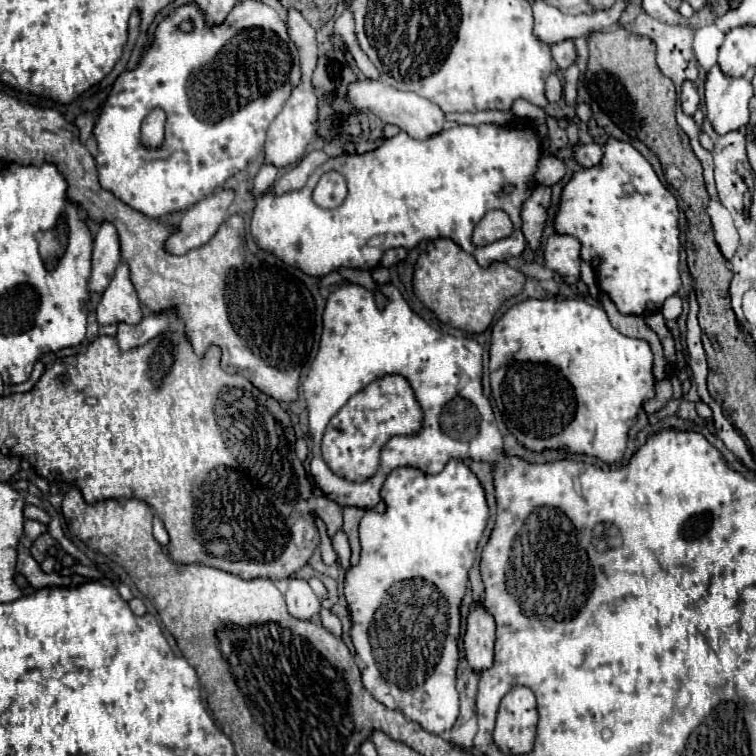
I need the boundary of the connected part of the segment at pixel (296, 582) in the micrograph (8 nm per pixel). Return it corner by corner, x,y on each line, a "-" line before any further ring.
289,578
289,590
285,592
289,614
299,620
313,620
321,612
321,600
315,596
307,580

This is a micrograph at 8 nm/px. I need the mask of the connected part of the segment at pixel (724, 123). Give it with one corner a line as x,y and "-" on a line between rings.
713,66
705,80
707,118
717,134
739,130
749,122
749,100
753,86
745,78
727,78

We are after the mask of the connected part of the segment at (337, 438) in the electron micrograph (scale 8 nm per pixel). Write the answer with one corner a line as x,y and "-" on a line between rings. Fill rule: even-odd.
399,374
377,378
367,388
349,398
349,402
331,418
321,446
323,460
337,476
351,482
365,482
375,474
375,458
379,458
385,442
395,434
419,432
421,426
423,410
415,398
411,384

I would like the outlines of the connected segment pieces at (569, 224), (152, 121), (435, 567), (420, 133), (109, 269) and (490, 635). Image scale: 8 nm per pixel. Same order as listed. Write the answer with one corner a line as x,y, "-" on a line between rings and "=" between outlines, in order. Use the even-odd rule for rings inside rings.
607,140
601,164
573,174
563,188
561,206
555,218
559,234
571,234
581,242
581,258
599,258
599,286
615,302
619,312
649,316
659,312
663,302
681,288
679,278
679,208
675,196
661,184
645,156
629,142
=
159,108
151,110
141,124
141,142
151,148
159,146
163,142
163,128
165,128
165,112
=
451,459
445,470
435,476
413,466
397,468
385,480
383,502
387,504
383,514
369,510
363,516
359,524
361,560
345,576
345,598
353,620
351,638
365,688
387,708
401,710
409,720
419,722
423,730
443,734
453,728
459,716
459,698
455,690
459,660
457,638
461,626
459,606
467,590
469,570
475,564
477,544
489,522
485,490
463,460
-
423,580
433,586
423,586
=
355,80
355,82
351,82
347,88
347,100
353,104
355,110
373,112
383,122
399,126
403,132
407,132
409,136
413,136
417,140
429,138
431,134
437,134
445,126
445,114
437,104
429,102
427,98
423,98
415,92
395,90
393,86
383,84
381,80
=
103,224
93,242
93,264
89,276
89,292
103,292
113,278
115,266
121,260
119,238
113,224
=
475,606
475,610
467,616
467,632
463,638
465,658
473,672
483,672
493,666
493,644
495,644
495,620
483,606

